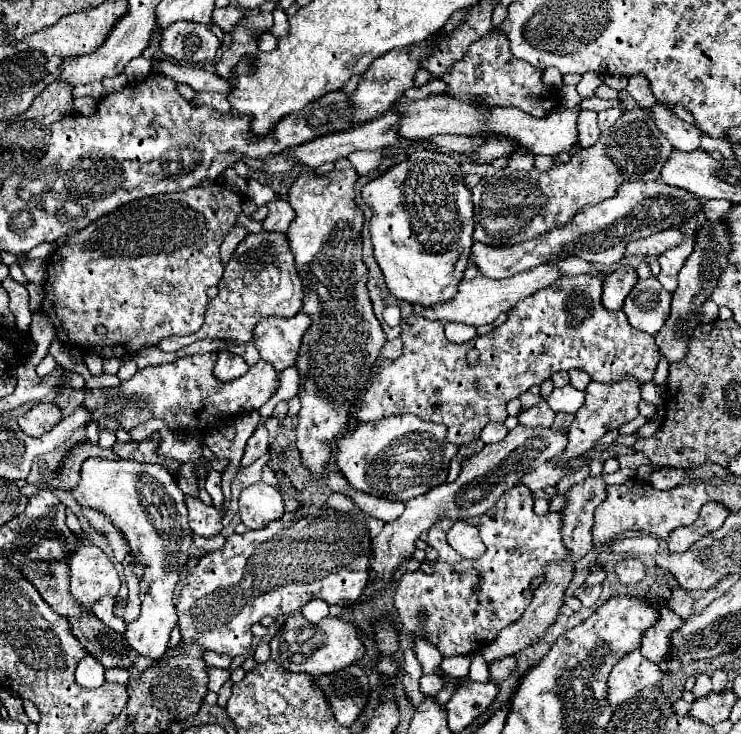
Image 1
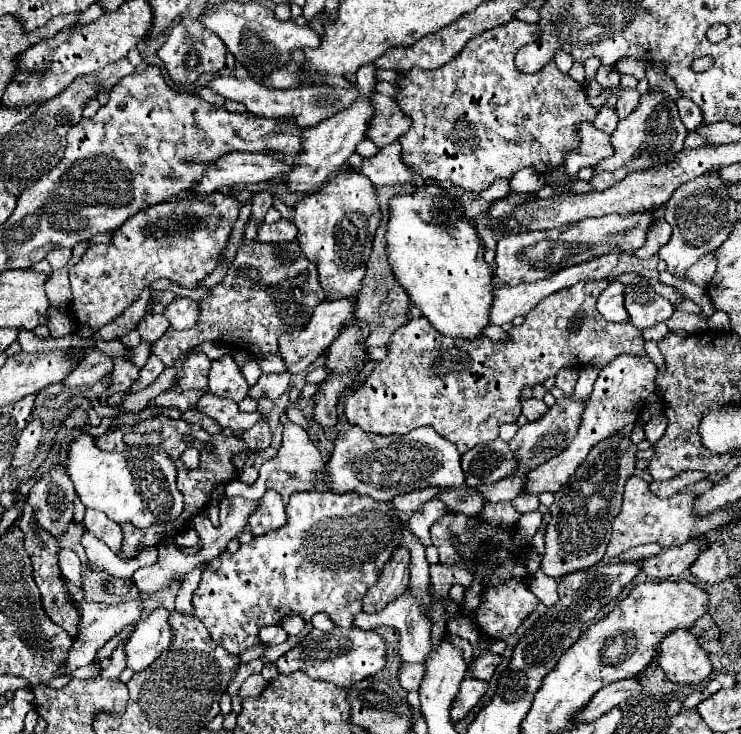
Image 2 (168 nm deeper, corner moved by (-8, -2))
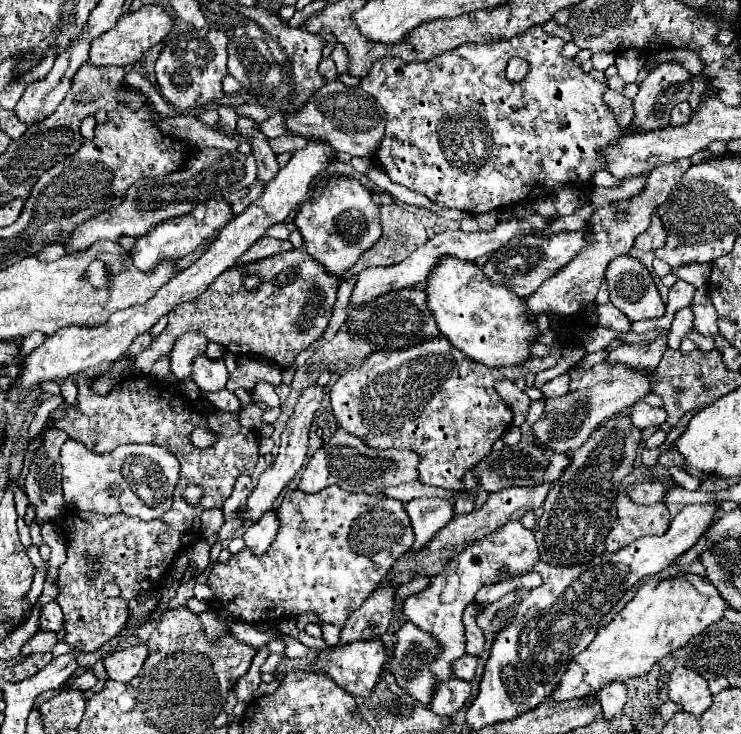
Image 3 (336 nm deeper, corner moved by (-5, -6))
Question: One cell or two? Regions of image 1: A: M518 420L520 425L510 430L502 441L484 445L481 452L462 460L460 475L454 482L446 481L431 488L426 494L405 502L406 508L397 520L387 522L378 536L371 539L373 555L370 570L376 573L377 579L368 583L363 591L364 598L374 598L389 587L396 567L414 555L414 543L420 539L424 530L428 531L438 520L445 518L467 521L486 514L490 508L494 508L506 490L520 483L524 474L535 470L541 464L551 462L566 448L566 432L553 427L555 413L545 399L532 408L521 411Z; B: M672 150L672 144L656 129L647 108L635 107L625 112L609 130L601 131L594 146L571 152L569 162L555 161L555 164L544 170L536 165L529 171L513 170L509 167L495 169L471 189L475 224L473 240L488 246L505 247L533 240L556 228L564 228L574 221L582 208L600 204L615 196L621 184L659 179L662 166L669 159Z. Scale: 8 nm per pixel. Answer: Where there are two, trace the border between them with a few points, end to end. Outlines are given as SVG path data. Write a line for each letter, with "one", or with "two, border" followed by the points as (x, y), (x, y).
A: two, border (520, 425), (536, 426), (552, 427)
B: one

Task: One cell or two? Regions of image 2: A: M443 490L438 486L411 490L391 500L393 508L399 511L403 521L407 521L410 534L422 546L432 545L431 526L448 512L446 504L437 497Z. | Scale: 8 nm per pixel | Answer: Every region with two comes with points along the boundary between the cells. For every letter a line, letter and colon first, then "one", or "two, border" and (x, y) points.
A: two, border (436, 497), (428, 499), (407, 520)

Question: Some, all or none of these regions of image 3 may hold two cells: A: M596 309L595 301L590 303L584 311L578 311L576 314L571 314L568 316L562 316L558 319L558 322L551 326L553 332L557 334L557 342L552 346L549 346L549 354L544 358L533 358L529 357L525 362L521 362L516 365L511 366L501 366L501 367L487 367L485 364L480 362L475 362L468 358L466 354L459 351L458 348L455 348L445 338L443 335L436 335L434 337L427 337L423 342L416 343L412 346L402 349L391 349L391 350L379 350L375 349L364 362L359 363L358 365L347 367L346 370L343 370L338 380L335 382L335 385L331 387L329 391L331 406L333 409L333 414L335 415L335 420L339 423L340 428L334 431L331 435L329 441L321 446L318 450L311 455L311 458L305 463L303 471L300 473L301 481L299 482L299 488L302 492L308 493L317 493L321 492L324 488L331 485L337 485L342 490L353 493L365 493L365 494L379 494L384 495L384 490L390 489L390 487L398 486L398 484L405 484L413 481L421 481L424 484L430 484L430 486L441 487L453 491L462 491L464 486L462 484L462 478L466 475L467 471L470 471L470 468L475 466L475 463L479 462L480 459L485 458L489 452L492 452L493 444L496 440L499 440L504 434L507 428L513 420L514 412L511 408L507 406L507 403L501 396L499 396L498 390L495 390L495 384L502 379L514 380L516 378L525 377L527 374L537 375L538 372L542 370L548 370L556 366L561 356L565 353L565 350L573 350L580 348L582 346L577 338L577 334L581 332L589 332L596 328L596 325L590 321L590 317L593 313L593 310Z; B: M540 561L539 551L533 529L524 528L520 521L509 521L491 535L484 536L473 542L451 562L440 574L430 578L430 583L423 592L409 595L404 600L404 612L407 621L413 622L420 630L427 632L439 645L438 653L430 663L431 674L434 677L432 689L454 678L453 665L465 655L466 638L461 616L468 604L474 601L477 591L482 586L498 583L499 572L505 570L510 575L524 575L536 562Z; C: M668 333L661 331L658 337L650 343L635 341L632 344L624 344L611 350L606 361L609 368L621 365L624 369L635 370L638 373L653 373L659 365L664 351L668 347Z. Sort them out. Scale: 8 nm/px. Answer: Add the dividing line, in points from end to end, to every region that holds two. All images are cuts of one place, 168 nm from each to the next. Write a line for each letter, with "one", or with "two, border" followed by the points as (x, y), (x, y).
A: two, border (340, 428), (343, 427), (374, 447), (412, 449), (419, 457), (419, 480)
B: one
C: one

